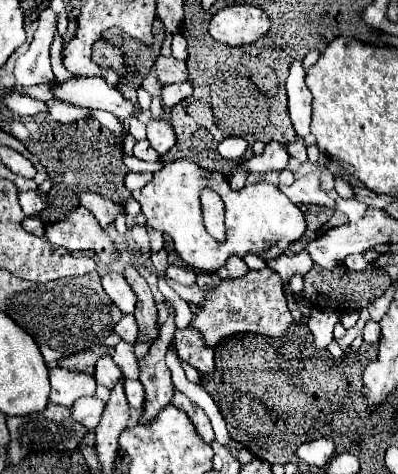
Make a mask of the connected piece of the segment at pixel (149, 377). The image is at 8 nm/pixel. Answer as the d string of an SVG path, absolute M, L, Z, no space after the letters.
M169 307L169 319L161 325L161 335L151 345L149 353L143 359L137 359L139 365L139 381L145 387L145 405L143 415L139 419L141 425L151 423L153 415L157 415L165 405L171 403L173 397L173 383L171 383L171 371L165 365L165 353L167 345L173 339L175 323L173 323L173 309Z

